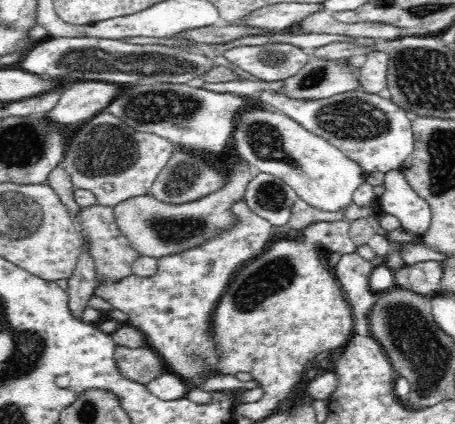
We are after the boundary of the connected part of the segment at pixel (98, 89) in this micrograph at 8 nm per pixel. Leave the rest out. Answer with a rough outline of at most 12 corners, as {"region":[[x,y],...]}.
{"region":[[71,81],[45,118],[86,123],[122,85]]}

